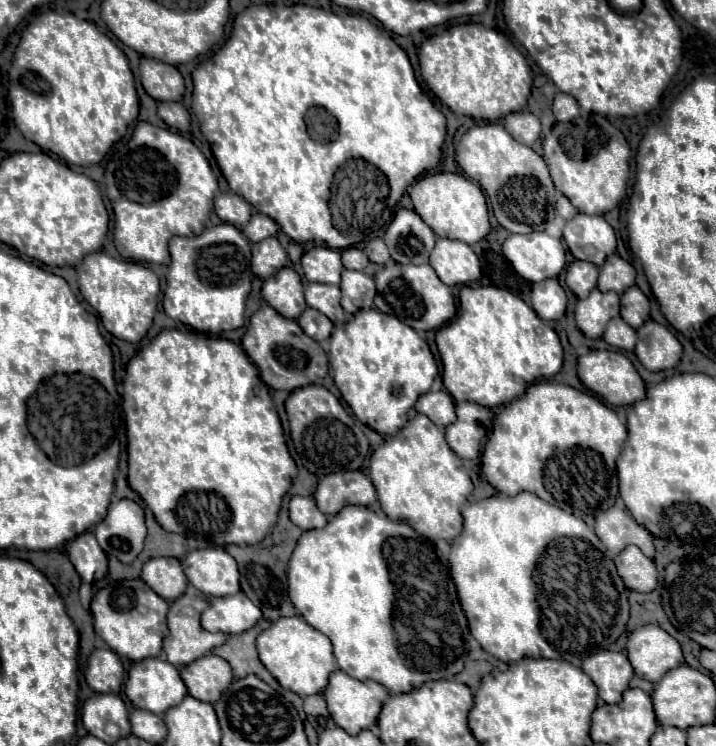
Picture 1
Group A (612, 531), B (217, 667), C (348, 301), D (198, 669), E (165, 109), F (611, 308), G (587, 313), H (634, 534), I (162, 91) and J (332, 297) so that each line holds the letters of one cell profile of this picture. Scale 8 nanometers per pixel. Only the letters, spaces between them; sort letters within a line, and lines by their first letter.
A H
B D
C
E
F G
I
J

